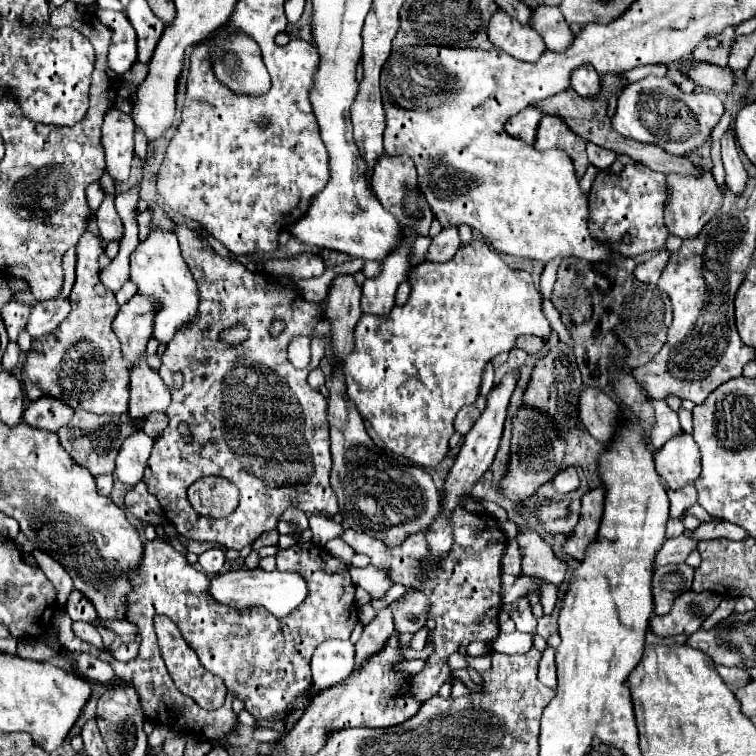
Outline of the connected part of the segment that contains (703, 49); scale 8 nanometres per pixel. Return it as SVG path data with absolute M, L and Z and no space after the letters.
M728 27L720 35L720 39L718 37L706 37L692 51L692 59L694 61L708 61L712 65L726 65L728 63L728 51L734 43L734 35L736 35L736 27Z

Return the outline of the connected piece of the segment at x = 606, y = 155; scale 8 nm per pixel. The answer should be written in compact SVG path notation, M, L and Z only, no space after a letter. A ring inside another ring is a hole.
M586 143L586 153L588 153L588 159L594 167L598 169L608 169L614 161L616 161L616 153L604 149L604 147L598 147L598 145L592 145L592 143Z

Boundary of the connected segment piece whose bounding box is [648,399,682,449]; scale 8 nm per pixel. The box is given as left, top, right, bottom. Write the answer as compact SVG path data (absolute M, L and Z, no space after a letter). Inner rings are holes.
M650 399L654 413L656 413L656 421L654 425L648 429L648 437L654 445L654 449L660 449L668 439L672 439L674 435L678 435L682 431L678 415L666 405L666 401L656 401Z

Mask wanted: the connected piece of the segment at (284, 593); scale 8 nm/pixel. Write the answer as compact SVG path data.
M240 569L240 571L228 571L220 573L210 579L208 587L210 597L216 603L228 605L232 609L244 609L244 607L266 607L276 617L286 617L292 613L308 595L308 585L302 575L298 573L282 573L282 571L264 571L264 569Z

